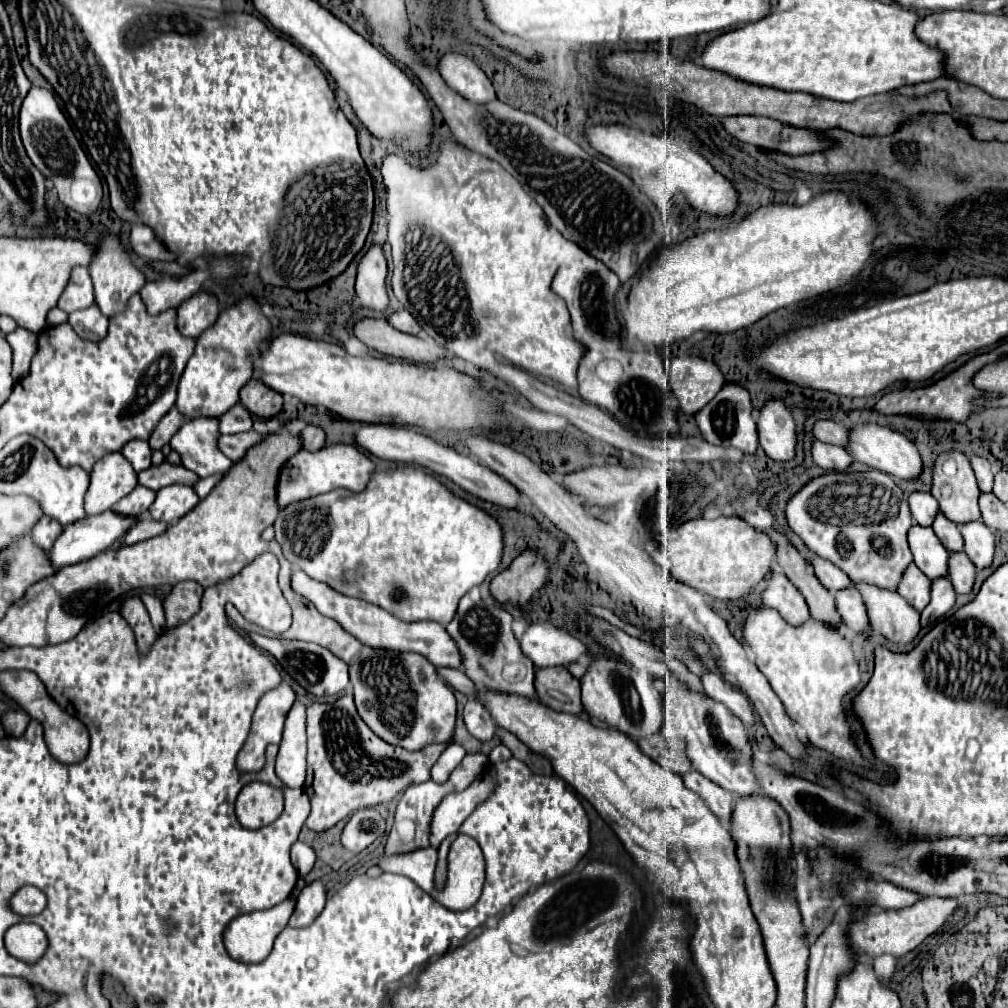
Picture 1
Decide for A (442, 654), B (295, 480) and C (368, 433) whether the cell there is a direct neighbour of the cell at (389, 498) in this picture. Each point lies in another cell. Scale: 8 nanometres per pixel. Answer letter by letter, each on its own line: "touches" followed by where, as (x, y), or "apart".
A: touches (366, 600)
B: touches (331, 490)
C: touches (418, 465)

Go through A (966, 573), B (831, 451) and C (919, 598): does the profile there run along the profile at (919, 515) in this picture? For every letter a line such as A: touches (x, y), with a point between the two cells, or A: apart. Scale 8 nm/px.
A: apart
B: apart
C: apart

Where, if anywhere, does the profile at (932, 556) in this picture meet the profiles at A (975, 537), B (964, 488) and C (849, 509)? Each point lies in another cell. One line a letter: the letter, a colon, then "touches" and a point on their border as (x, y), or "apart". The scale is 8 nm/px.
A: apart
B: apart
C: touches (908, 542)

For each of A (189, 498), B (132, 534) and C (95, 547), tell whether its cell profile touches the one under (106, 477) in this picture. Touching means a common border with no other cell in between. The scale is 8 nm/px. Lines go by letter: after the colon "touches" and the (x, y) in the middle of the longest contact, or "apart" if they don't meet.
A: apart
B: apart
C: touches (97, 514)

